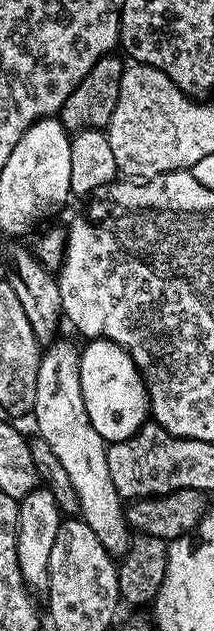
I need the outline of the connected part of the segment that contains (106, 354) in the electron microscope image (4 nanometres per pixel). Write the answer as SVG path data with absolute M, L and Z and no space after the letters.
M88 339L85 344L80 353L80 380L82 401L86 401L90 425L98 429L104 442L109 445L126 441L150 419L144 379L122 345L109 339Z

